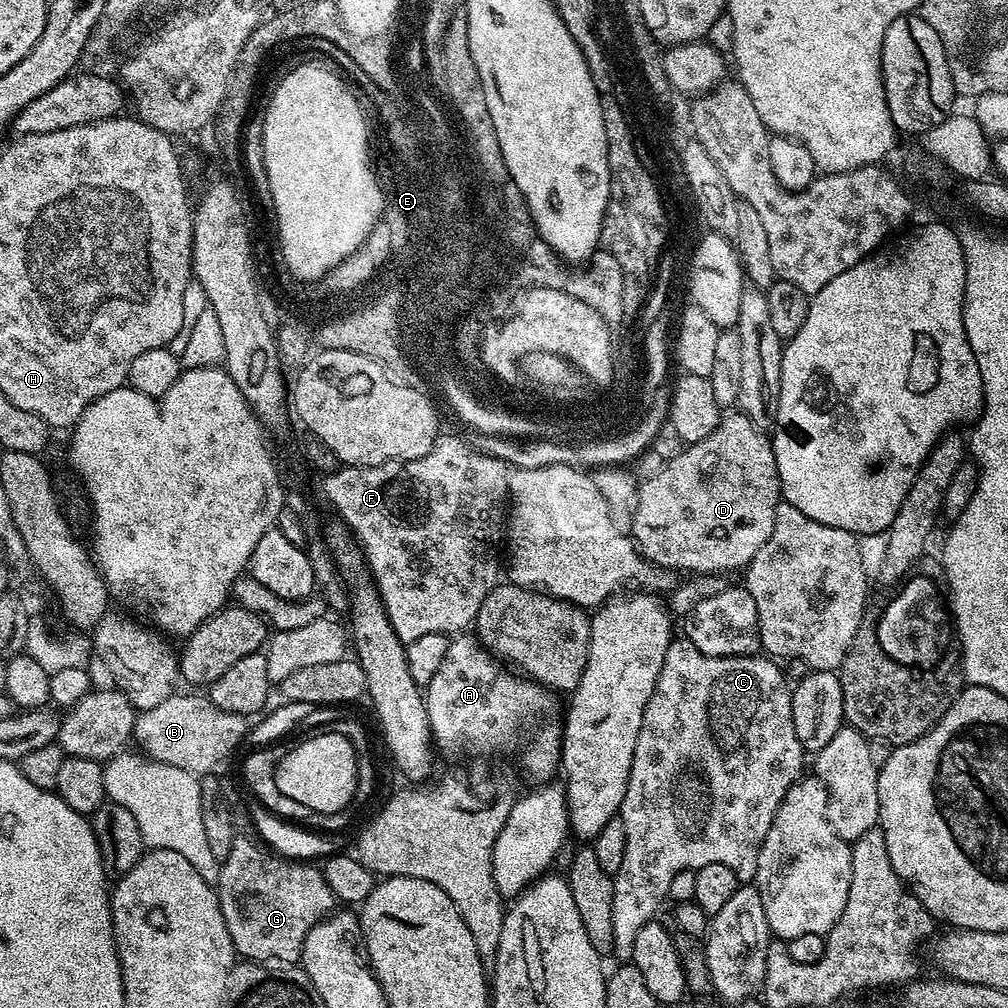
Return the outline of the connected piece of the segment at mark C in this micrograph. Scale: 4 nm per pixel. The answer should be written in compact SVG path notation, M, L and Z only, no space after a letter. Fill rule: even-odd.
M687 638L673 639L666 650L666 662L658 674L658 682L654 686L654 694L642 714L642 730L638 730L638 742L634 746L634 762L630 766L630 778L626 786L626 798L622 802L618 819L626 826L626 858L622 858L622 870L614 873L614 942L612 952L617 961L631 961L634 950L634 938L638 938L638 930L651 920L657 919L659 910L668 900L670 882L674 874L682 870L695 870L702 866L721 864L734 870L737 881L752 882L758 870L758 854L766 834L776 817L778 806L784 801L790 786L801 779L805 771L806 753L798 742L798 734L794 734L794 718L792 717L792 688L789 677L783 667L779 668L775 659L764 654L754 656L707 656L694 646Z

